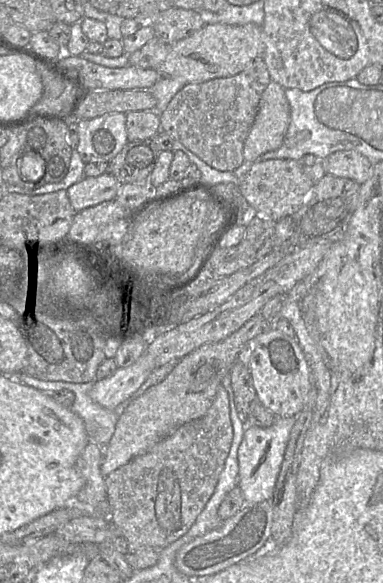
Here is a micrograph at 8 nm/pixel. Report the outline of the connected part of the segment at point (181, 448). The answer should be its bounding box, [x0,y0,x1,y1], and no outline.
[104,385,232,550]

